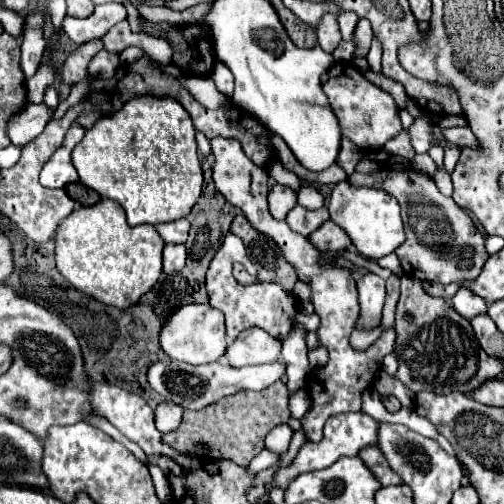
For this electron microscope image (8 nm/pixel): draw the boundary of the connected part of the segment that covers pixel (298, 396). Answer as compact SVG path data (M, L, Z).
M300 388L294 396L290 396L290 412L292 412L292 418L300 420L306 412L310 410L310 396L304 388Z

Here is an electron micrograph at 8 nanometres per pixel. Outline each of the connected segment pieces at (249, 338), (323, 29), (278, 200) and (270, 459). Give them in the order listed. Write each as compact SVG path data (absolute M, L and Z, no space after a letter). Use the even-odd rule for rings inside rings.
M248 328L232 342L232 346L228 346L226 358L228 364L234 368L250 364L266 364L278 360L280 348L282 342L278 338L266 334L262 328Z
M324 14L322 22L316 30L316 36L318 36L318 44L322 46L324 52L334 52L334 48L340 42L340 30L338 30L338 22L336 22L334 14Z
M274 184L268 192L270 214L276 220L284 220L286 214L296 206L296 192L284 184Z
M262 450L252 462L250 462L250 470L254 470L254 472L262 472L262 470L266 470L266 468L272 468L272 466L276 466L278 462L280 462L280 456L282 454L276 454L276 452L272 452L272 450Z

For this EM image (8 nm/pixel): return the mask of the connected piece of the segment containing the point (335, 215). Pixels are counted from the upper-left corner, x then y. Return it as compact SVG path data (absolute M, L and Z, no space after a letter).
M338 182L332 190L328 210L330 220L336 222L350 236L356 250L370 260L378 260L394 252L404 242L404 224L400 218L398 200L380 188L356 188L348 182Z

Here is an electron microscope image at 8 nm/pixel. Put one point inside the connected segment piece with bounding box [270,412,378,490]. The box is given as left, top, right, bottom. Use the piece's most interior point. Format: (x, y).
(346, 434)

